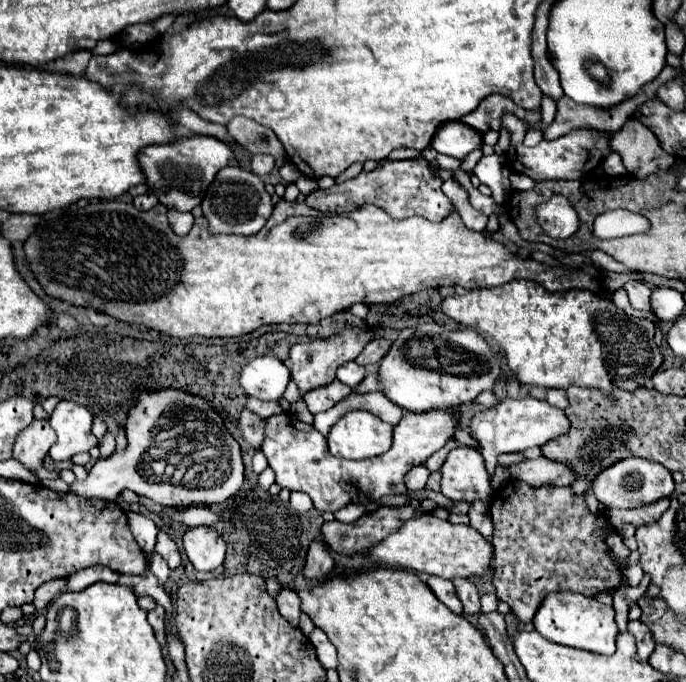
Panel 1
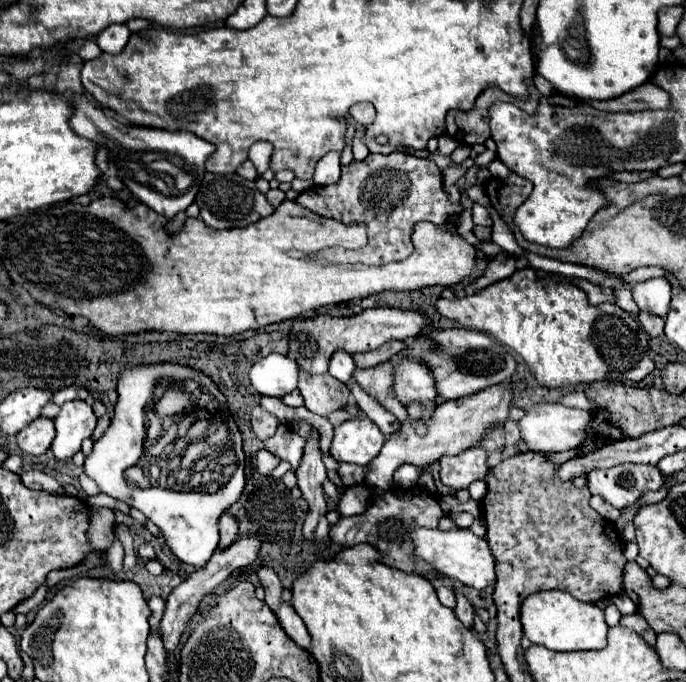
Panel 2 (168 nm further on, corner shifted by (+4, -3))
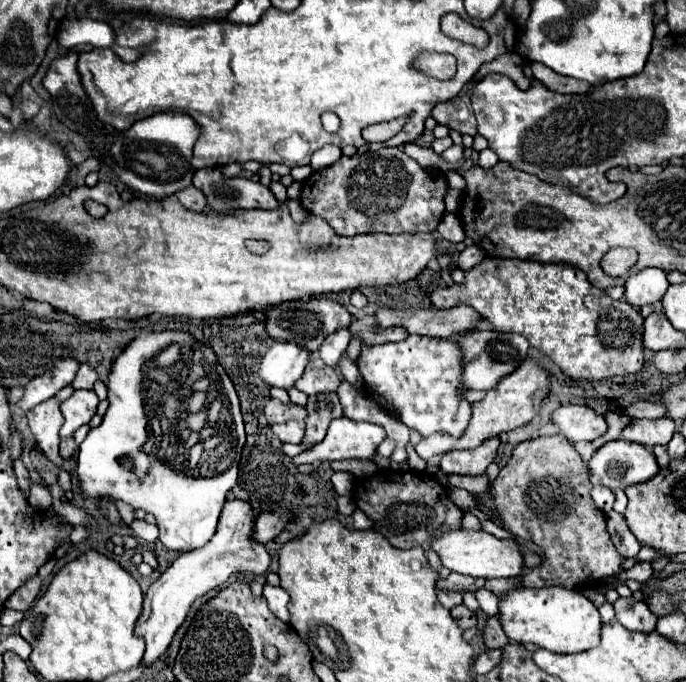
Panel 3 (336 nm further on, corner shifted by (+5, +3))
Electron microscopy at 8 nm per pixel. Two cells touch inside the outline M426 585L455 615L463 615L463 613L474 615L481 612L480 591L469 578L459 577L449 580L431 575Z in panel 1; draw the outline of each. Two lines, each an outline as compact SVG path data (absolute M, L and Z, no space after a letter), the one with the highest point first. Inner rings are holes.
M431 575L427 580L426 585L428 585L428 588L436 595L437 599L448 607L452 613L455 613L455 615L463 615L464 610L462 603L456 595L456 589L452 580Z
M459 577L452 580L456 589L456 595L461 600L465 614L474 615L481 612L480 591L475 583L471 583L469 578Z

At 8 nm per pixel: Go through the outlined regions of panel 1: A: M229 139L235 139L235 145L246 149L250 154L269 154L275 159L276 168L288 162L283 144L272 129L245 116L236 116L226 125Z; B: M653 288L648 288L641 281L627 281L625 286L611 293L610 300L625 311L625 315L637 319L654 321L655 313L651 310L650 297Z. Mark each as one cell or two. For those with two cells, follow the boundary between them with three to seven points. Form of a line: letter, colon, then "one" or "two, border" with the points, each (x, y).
A: one
B: two, border (622, 287), (626, 292), (629, 302), (635, 308), (651, 311)

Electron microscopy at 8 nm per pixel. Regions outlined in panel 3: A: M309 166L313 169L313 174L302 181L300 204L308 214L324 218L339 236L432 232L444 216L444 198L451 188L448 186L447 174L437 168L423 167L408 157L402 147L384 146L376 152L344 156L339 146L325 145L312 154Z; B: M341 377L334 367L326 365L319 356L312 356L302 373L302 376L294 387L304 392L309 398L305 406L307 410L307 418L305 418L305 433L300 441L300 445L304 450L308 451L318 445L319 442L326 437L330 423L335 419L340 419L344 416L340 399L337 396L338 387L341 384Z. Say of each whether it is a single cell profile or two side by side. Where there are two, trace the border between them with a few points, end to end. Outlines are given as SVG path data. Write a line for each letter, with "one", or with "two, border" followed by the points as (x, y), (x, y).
A: two, border (342, 154), (330, 165), (313, 171)
B: two, border (336, 393), (334, 391), (327, 391), (309, 397)

